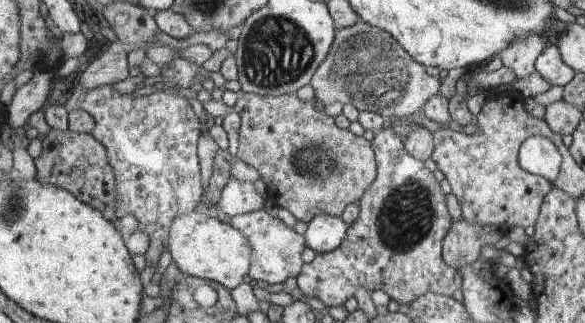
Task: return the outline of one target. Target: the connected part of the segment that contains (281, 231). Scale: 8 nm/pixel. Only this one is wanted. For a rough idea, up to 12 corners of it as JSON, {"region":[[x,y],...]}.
{"region":[[268,211],[230,216],[260,285],[297,278],[307,237]]}

